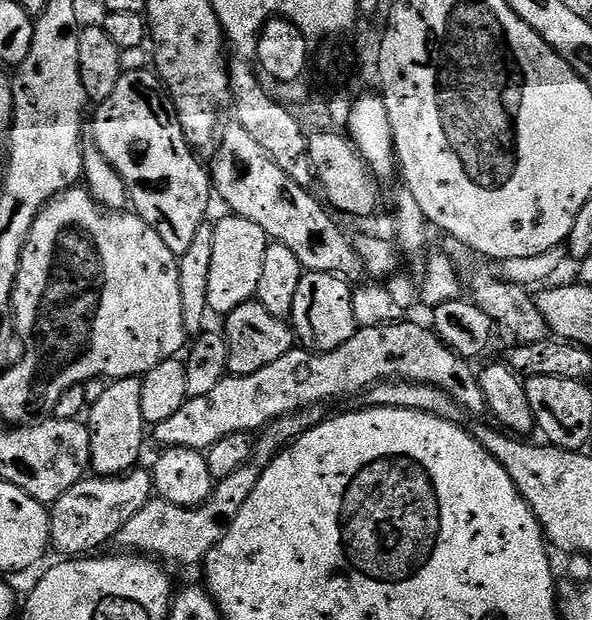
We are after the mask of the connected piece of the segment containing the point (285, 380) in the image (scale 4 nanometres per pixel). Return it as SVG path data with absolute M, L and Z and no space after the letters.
M404 319L398 324L356 328L353 339L349 343L341 343L328 353L313 353L309 349L296 347L289 350L281 359L269 363L269 367L261 367L261 371L253 371L253 375L241 375L240 377L226 376L213 391L205 395L188 397L186 403L165 423L154 426L153 433L163 447L185 447L186 449L198 449L206 451L213 447L219 439L225 439L225 435L234 433L255 433L262 431L272 421L281 419L290 413L298 413L301 409L308 409L311 405L323 405L327 401L335 401L338 397L355 397L366 394L373 385L379 385L383 381L412 381L413 383L425 383L445 391L468 414L487 413L485 395L479 386L476 370L471 370L472 362L465 357L458 357L451 348L435 333L434 328L418 325L415 321Z

